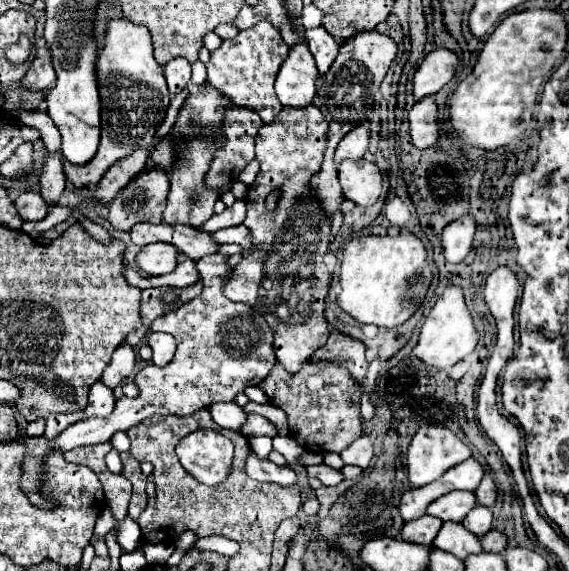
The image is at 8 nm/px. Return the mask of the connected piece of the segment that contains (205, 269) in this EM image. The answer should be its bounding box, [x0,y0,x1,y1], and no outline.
[17,254,275,510]

